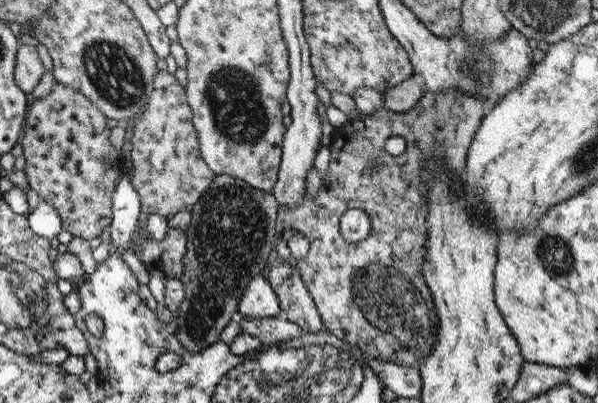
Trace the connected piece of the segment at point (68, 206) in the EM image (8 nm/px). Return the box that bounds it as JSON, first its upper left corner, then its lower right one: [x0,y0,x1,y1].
[22,82,123,240]

